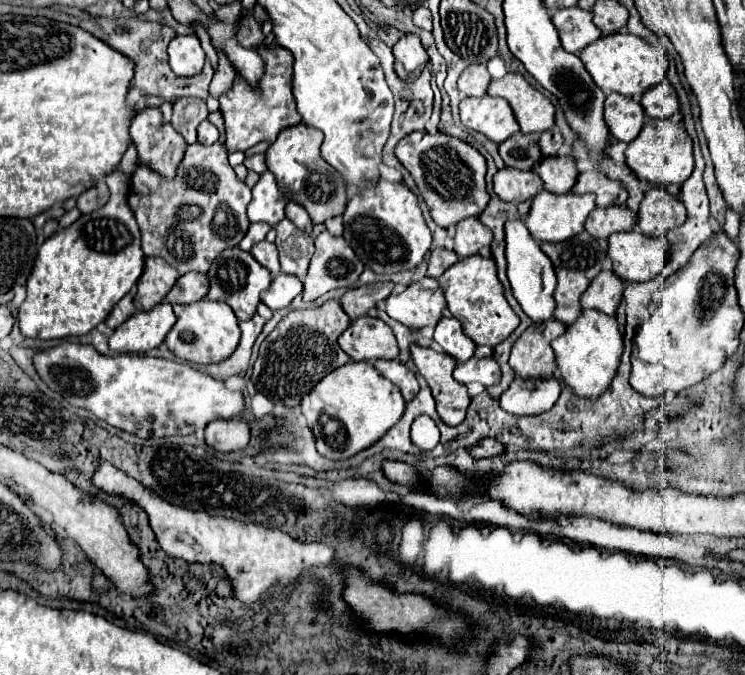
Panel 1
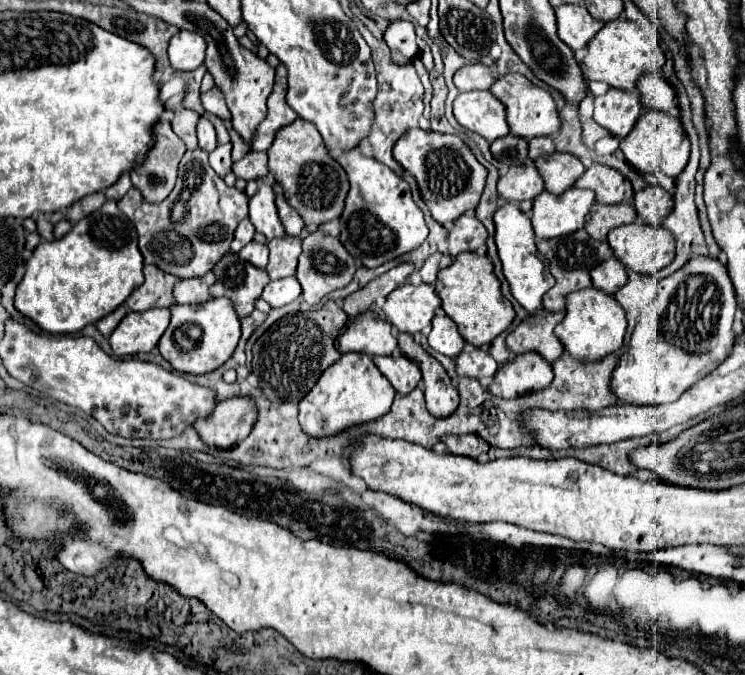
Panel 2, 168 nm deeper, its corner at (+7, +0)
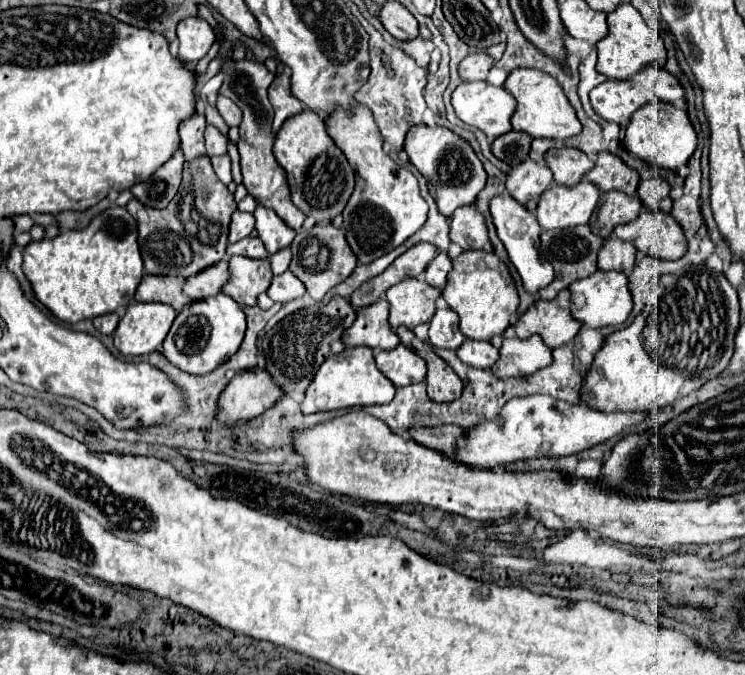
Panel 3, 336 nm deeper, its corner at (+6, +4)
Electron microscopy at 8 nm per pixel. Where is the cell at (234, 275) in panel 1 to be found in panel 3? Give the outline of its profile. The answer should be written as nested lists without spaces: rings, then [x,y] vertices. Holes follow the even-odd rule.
[[[231,256],[229,260],[231,278],[223,286],[223,292],[231,296],[239,306],[255,306],[257,296],[271,284],[269,260],[253,260],[247,256]]]

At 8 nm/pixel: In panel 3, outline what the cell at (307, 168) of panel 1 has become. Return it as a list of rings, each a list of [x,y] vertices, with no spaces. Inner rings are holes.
[[[303,110],[283,122],[281,130],[277,132],[273,152],[277,162],[287,172],[291,198],[299,210],[313,216],[317,222],[331,222],[343,212],[355,188],[355,172],[327,134],[325,122],[313,110]]]

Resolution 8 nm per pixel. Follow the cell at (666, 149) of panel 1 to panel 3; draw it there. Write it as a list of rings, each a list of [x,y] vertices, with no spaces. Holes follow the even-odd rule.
[[[649,102],[635,116],[631,116],[631,122],[627,126],[625,134],[625,146],[629,152],[639,156],[643,162],[659,168],[675,170],[681,164],[687,164],[697,148],[697,134],[693,130],[693,124],[687,116],[687,112],[675,108],[667,102]]]

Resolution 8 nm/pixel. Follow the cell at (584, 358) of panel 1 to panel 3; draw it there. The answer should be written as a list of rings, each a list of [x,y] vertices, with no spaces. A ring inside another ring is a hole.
[[[595,272],[583,280],[575,280],[571,284],[571,312],[573,318],[579,320],[583,326],[589,328],[601,328],[611,324],[621,324],[627,320],[633,300],[629,292],[629,280],[621,272]]]

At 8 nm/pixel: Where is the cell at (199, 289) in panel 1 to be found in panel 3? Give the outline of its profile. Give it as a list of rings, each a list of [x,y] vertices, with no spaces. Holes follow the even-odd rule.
[[[223,258],[219,264],[213,264],[211,268],[205,268],[203,272],[187,278],[183,292],[193,302],[205,300],[209,296],[219,294],[227,280],[229,280],[229,268],[227,268],[227,258]]]

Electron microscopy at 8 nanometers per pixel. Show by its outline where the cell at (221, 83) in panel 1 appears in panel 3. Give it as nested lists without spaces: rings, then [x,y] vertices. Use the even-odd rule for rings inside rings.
[[[219,96],[217,110],[219,110],[219,114],[223,116],[223,120],[227,122],[229,128],[241,124],[241,110],[239,110],[239,106],[233,100],[229,100],[227,96]]]

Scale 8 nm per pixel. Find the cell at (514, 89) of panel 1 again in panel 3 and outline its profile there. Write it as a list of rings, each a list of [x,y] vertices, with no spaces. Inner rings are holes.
[[[513,70],[509,78],[505,80],[503,88],[511,92],[517,100],[517,112],[511,118],[513,130],[527,132],[531,138],[553,138],[553,140],[567,140],[571,136],[577,136],[583,128],[581,122],[575,116],[575,108],[563,94],[561,86],[553,76],[547,76],[539,70]]]

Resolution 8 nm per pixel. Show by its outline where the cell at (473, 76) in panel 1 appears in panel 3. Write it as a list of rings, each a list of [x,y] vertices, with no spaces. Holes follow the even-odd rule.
[[[485,52],[469,54],[461,60],[459,64],[459,76],[463,82],[473,82],[473,80],[485,80],[487,72],[493,66],[493,58]]]

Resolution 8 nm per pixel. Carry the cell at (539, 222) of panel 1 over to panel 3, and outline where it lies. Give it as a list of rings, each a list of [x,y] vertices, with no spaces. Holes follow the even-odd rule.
[[[589,180],[575,186],[551,184],[539,198],[537,222],[543,230],[587,224],[599,202],[599,188]]]

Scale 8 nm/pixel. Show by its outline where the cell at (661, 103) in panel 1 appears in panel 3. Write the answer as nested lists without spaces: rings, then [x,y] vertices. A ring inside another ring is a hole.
[[[665,68],[659,72],[659,80],[655,84],[655,94],[665,100],[665,102],[675,102],[679,96],[681,96],[681,84],[679,80],[667,72]]]

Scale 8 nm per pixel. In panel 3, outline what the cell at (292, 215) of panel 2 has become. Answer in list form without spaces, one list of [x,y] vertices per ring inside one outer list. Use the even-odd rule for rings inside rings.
[[[231,58],[223,64],[223,70],[227,72],[223,86],[219,94],[231,98],[243,112],[243,122],[239,126],[241,140],[239,140],[239,154],[241,154],[241,172],[243,172],[243,186],[247,192],[265,208],[271,208],[277,212],[277,216],[293,230],[303,226],[305,214],[291,202],[291,192],[287,186],[287,178],[283,168],[273,156],[273,106],[267,98],[267,88],[273,82],[275,74],[271,74],[265,64],[259,64],[255,60],[239,60],[233,62]]]

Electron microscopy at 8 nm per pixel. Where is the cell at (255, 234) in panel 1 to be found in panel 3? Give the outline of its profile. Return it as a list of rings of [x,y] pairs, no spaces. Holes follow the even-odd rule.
[[[235,210],[233,216],[231,216],[231,224],[229,224],[229,242],[237,242],[237,240],[249,236],[253,226],[255,226],[253,214]]]

